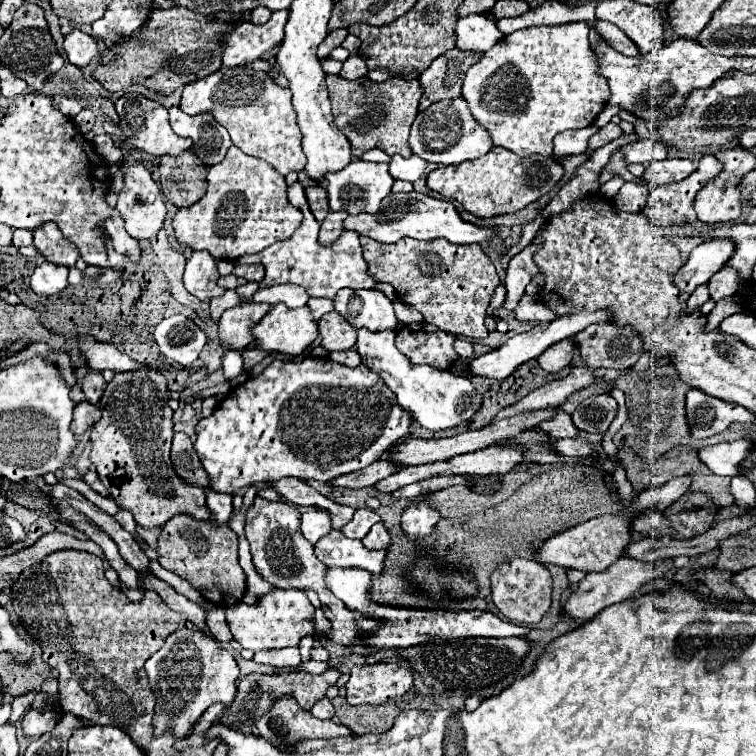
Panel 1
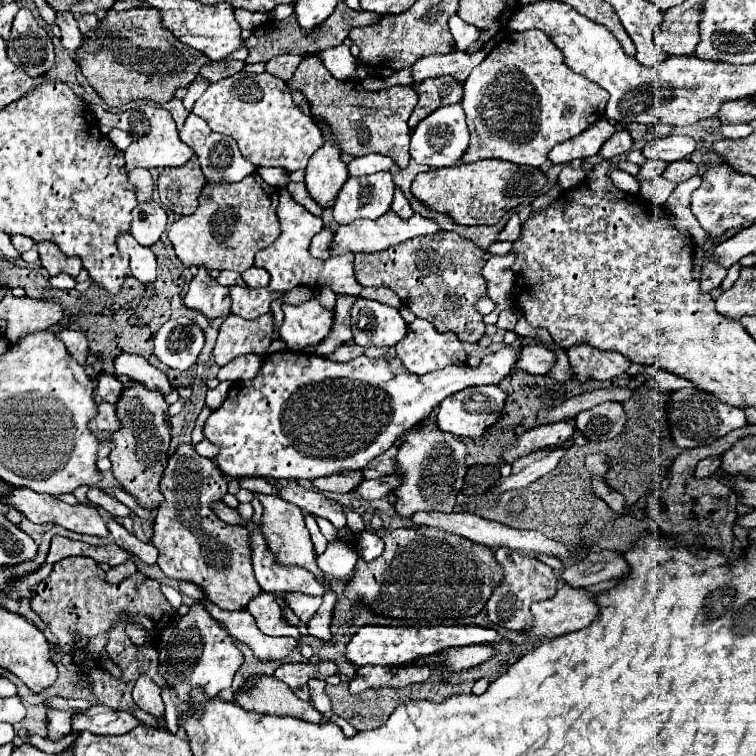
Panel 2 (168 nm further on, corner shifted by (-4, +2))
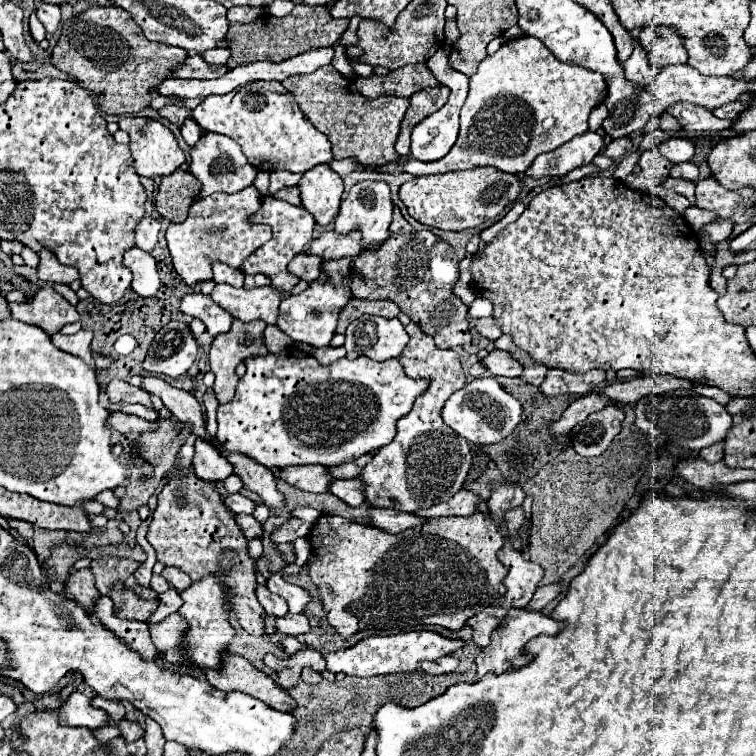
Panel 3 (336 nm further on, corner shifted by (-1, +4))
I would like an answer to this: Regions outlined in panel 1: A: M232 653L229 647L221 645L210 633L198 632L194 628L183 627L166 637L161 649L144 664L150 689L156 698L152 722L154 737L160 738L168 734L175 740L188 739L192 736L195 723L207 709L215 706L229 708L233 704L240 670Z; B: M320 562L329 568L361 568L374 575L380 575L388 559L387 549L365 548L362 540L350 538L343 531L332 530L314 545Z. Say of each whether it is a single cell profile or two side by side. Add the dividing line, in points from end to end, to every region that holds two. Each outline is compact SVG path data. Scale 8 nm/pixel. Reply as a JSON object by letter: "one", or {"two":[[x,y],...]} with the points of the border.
{"A":"one","B":"one"}

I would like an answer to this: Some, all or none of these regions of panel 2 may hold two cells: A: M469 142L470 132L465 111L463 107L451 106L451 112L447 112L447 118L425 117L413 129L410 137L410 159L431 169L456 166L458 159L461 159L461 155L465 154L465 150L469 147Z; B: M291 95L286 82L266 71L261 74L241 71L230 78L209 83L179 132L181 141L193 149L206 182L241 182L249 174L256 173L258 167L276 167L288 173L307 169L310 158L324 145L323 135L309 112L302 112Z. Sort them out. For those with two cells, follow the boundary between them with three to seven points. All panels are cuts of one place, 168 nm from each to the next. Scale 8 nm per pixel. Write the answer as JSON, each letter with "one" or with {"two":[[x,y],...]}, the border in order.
{"A":"one","B":{"two":[[192,115],[198,115],[214,131],[228,135],[237,144],[240,153],[257,167]]}}

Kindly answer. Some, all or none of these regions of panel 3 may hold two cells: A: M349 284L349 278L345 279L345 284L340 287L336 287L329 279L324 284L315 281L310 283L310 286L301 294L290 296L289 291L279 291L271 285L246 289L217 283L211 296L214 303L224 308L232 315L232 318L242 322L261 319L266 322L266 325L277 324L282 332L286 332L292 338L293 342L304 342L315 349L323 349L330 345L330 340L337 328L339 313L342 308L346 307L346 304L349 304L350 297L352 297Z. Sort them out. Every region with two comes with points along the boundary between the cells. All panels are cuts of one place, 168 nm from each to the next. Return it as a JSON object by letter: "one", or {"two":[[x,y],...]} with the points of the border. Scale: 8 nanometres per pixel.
{"A":{"two":[[290,296],[286,297],[279,304],[275,323]]}}

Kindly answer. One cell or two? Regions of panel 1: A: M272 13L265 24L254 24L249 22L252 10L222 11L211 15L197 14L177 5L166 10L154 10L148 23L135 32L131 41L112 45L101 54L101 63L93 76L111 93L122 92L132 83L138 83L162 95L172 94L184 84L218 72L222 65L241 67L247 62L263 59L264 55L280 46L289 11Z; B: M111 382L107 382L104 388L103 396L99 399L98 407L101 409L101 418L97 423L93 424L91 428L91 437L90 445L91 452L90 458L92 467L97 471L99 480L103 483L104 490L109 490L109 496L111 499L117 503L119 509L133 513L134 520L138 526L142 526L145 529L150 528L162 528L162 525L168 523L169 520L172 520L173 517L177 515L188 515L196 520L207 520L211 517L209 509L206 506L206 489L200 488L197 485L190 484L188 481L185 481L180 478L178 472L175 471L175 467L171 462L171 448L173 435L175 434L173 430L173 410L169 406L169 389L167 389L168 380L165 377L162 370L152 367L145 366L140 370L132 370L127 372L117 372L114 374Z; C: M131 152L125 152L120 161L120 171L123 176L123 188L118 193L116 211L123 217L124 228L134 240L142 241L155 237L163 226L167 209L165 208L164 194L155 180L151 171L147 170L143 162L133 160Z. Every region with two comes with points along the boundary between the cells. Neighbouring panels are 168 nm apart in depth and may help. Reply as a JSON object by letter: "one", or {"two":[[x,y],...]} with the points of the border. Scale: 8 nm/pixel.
{"A":{"two":[[248,22],[243,21],[224,38],[224,48],[221,54],[222,64]]},"B":"one","C":"one"}

